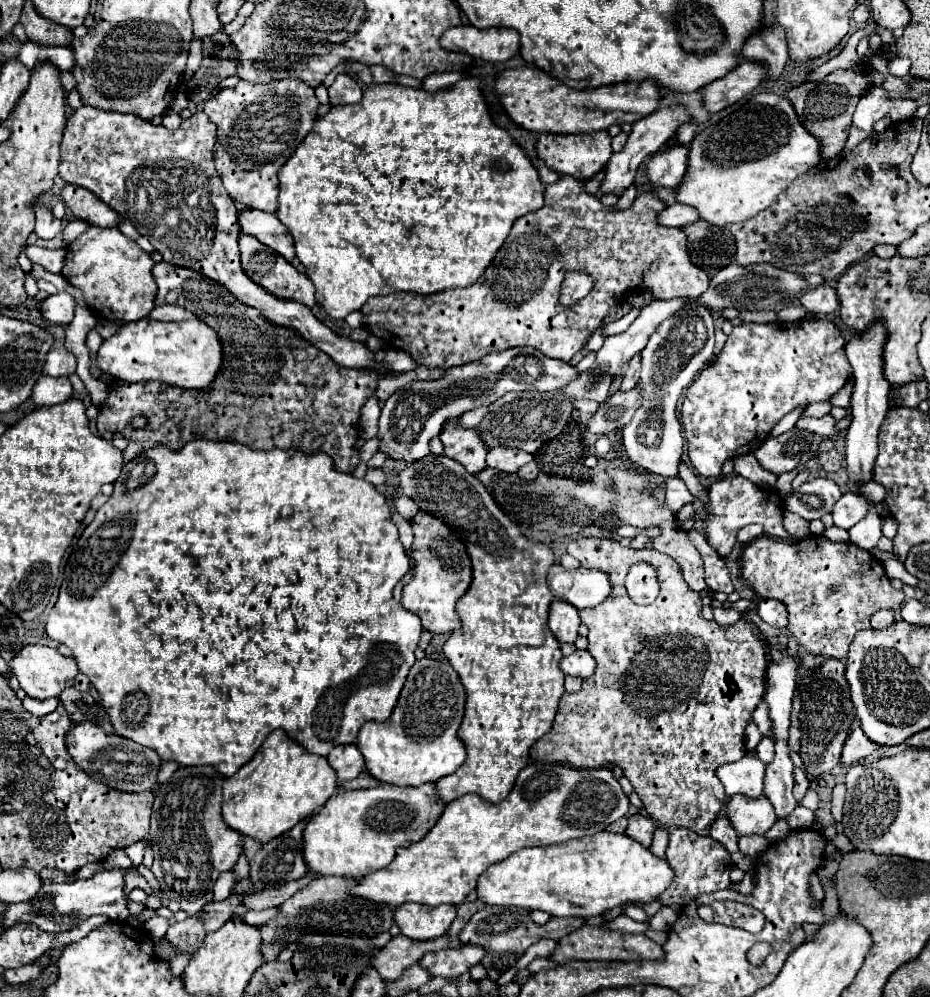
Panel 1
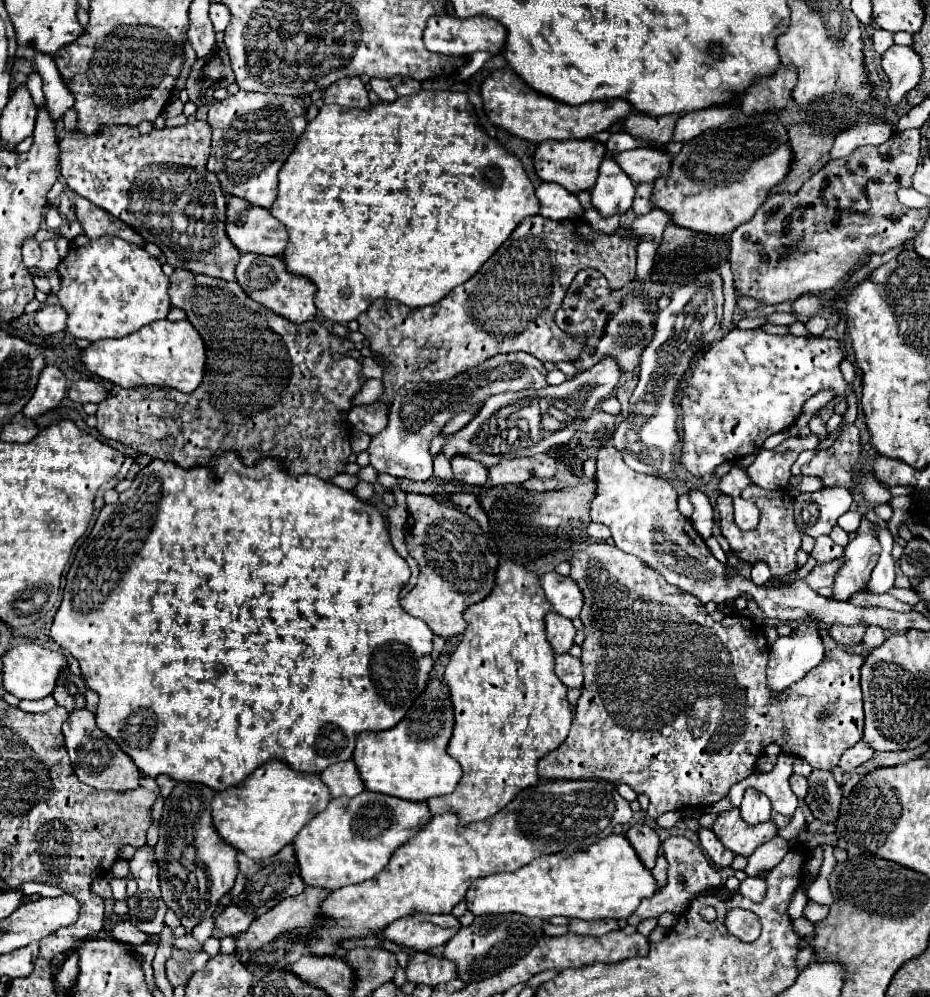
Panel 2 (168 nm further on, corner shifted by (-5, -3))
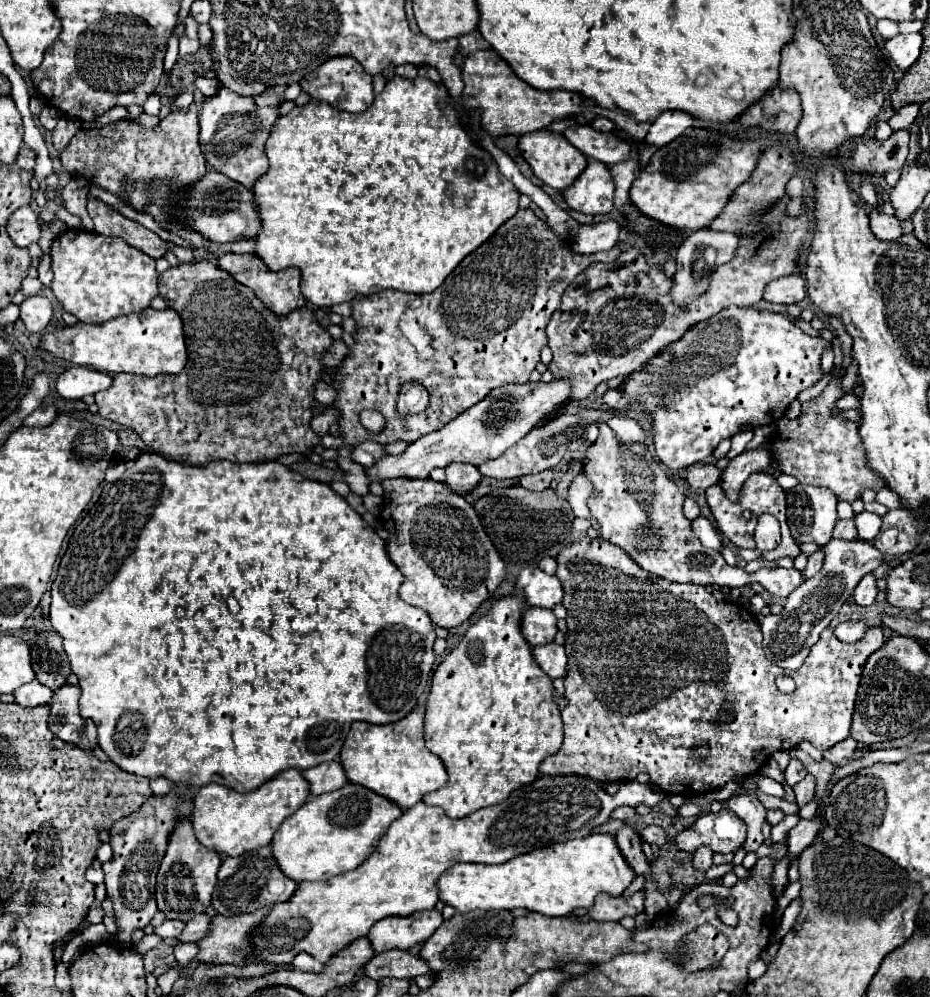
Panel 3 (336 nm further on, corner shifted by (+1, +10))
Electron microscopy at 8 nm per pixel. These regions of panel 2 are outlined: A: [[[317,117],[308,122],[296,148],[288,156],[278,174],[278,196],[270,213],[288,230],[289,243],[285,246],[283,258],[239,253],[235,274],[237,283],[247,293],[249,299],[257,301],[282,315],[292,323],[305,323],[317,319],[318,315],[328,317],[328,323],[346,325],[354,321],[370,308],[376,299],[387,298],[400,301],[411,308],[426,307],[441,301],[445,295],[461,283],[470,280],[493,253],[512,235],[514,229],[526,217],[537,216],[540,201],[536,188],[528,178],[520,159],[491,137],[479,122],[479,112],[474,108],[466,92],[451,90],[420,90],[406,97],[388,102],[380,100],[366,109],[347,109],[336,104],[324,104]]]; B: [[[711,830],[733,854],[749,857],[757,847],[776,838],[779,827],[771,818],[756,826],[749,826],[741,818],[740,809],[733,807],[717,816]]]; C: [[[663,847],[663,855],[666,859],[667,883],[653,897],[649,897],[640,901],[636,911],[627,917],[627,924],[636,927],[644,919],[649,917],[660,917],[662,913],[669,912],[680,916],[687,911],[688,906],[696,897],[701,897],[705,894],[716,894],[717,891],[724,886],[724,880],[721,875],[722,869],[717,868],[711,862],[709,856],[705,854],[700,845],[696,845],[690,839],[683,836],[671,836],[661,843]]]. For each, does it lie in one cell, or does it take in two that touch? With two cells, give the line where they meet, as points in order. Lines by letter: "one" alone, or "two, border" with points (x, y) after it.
A: two, border (283, 258), (284, 267), (290, 273), (301, 274), (315, 285), (313, 303), (318, 314)
B: one
C: one

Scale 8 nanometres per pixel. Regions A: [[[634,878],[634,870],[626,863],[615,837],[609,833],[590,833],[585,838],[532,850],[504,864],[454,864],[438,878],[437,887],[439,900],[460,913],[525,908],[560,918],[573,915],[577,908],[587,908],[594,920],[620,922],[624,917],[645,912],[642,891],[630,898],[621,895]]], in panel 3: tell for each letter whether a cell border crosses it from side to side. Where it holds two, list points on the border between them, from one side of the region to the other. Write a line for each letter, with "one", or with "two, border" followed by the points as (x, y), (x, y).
A: two, border (620, 895), (615, 896), (602, 892), (588, 908)

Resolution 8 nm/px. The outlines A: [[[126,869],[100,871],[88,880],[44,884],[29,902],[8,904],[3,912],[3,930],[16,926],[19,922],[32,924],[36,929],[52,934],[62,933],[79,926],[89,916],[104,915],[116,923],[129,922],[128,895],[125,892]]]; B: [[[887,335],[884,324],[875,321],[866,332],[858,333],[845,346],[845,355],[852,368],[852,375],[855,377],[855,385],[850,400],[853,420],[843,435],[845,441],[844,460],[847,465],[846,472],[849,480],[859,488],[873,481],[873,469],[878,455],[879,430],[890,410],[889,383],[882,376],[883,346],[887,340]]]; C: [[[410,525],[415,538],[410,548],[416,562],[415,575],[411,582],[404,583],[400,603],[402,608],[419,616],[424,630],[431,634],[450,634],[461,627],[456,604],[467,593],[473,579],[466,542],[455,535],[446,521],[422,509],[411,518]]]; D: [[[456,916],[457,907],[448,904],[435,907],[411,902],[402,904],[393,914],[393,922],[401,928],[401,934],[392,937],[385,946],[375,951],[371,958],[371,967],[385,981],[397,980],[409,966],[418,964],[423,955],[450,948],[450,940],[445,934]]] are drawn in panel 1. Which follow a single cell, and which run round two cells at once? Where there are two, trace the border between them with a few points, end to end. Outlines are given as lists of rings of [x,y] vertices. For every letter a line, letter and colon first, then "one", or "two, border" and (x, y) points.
A: one
B: one
C: one
D: two, border (401, 934), (414, 939), (431, 939), (444, 935)

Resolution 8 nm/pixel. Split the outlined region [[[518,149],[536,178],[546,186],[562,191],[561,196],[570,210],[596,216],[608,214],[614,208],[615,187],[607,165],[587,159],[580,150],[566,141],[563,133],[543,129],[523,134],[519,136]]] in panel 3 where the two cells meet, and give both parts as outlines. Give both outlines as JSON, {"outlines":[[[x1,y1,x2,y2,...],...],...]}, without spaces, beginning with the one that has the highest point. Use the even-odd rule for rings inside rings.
{"outlines":[[[548,129,535,130,519,136,518,149,534,172,534,176,542,180,546,186,560,191,572,186,587,165,587,156,583,156,580,150,566,141,563,133,551,132]],[[587,159,582,174,569,188,562,191,567,207,582,214,608,214,614,208,615,187,606,164]]]}

